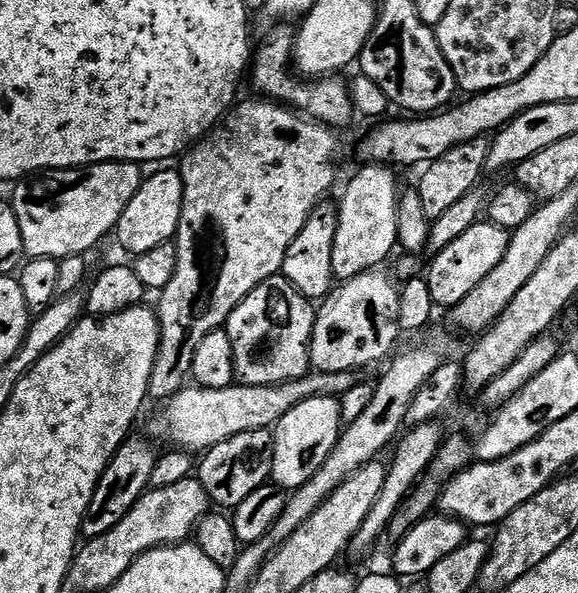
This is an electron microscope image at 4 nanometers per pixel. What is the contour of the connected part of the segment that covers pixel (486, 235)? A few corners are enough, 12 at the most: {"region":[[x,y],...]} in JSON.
{"region":[[490,220],[425,270],[436,307],[454,308],[500,264],[511,234]]}

